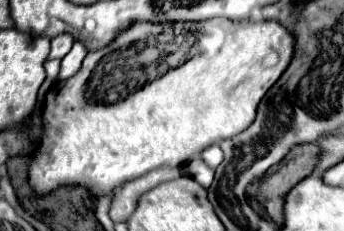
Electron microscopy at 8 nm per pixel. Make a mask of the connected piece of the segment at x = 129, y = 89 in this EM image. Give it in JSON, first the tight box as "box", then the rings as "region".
{"box":[27,17,295,199],"region":[[[217,17],[217,19],[199,21],[199,23],[163,23],[163,25],[135,23],[135,25],[131,25],[129,29],[125,29],[123,35],[119,35],[107,47],[87,53],[87,57],[83,59],[81,69],[73,77],[55,83],[51,87],[51,91],[45,95],[45,101],[43,101],[43,107],[41,107],[41,111],[43,111],[43,137],[41,137],[39,149],[35,151],[33,159],[29,161],[29,169],[27,169],[29,187],[39,197],[45,197],[45,195],[57,191],[59,187],[83,187],[93,197],[99,199],[99,197],[105,197],[105,195],[113,193],[117,187],[123,187],[125,183],[147,175],[153,169],[159,169],[159,167],[181,167],[183,163],[199,157],[201,151],[207,149],[209,145],[213,145],[215,141],[219,143],[219,141],[223,141],[227,137],[235,137],[237,133],[245,131],[253,123],[259,101],[265,97],[265,93],[281,77],[281,73],[285,71],[285,67],[291,61],[293,43],[295,41],[293,41],[291,33],[283,25],[279,25],[277,21],[235,23],[235,21]]]}

